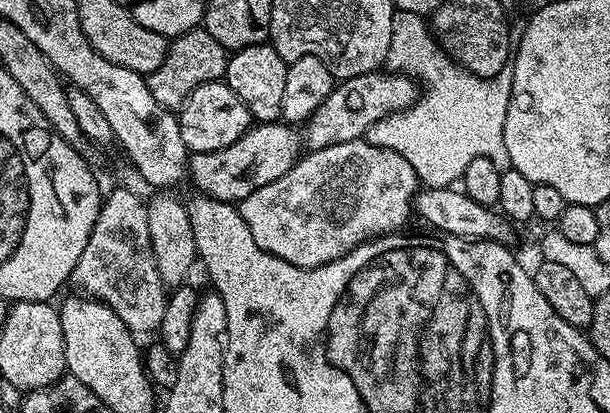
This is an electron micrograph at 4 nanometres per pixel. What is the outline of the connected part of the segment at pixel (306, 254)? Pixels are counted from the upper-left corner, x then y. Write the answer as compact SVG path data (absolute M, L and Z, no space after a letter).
M361 138L301 155L282 178L254 190L250 198L239 201L238 207L240 217L250 226L250 234L254 234L254 242L262 250L299 268L317 268L350 254L350 250L367 240L403 229L400 227L407 222L408 215L413 215L417 191L416 172L406 158Z

